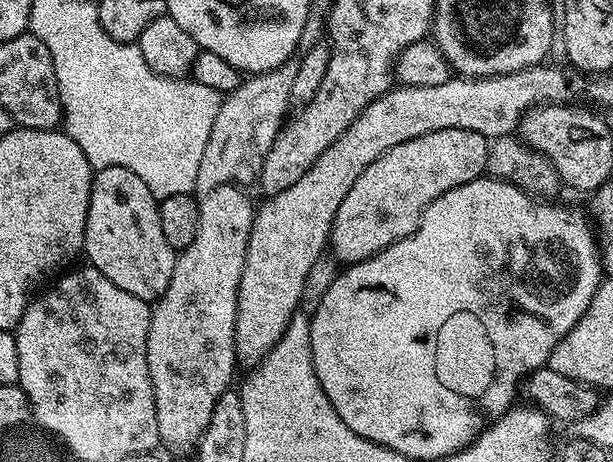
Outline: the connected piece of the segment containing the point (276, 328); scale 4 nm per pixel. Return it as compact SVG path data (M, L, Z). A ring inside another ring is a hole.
M526 67L513 73L504 75L490 75L484 79L469 79L466 77L452 77L445 81L445 85L417 85L406 87L402 85L392 86L377 101L373 101L309 165L309 173L301 176L301 181L289 185L282 193L277 193L264 198L261 206L256 210L253 229L249 233L249 245L245 253L245 269L241 273L241 285L237 293L237 315L235 317L235 358L244 368L250 369L267 356L269 349L281 341L289 321L300 310L305 289L305 276L313 261L324 258L329 247L331 237L331 223L337 217L337 209L341 209L341 201L345 201L349 189L353 189L353 181L377 161L393 145L401 145L405 141L413 141L413 137L425 137L425 133L437 133L437 129L469 129L473 133L481 133L489 141L512 134L518 128L521 117L531 107L537 107L544 103L565 103L572 97L571 83L567 75L559 67Z

